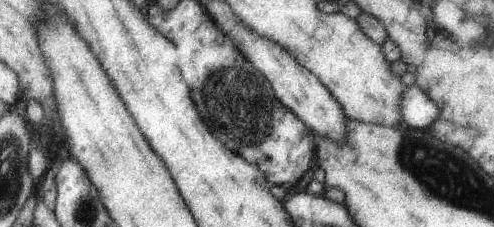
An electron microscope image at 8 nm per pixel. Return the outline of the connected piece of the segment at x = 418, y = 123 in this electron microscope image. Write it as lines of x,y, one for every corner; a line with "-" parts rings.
417,85
409,86
401,100
401,113
404,126
429,129
433,121
439,117
437,103

